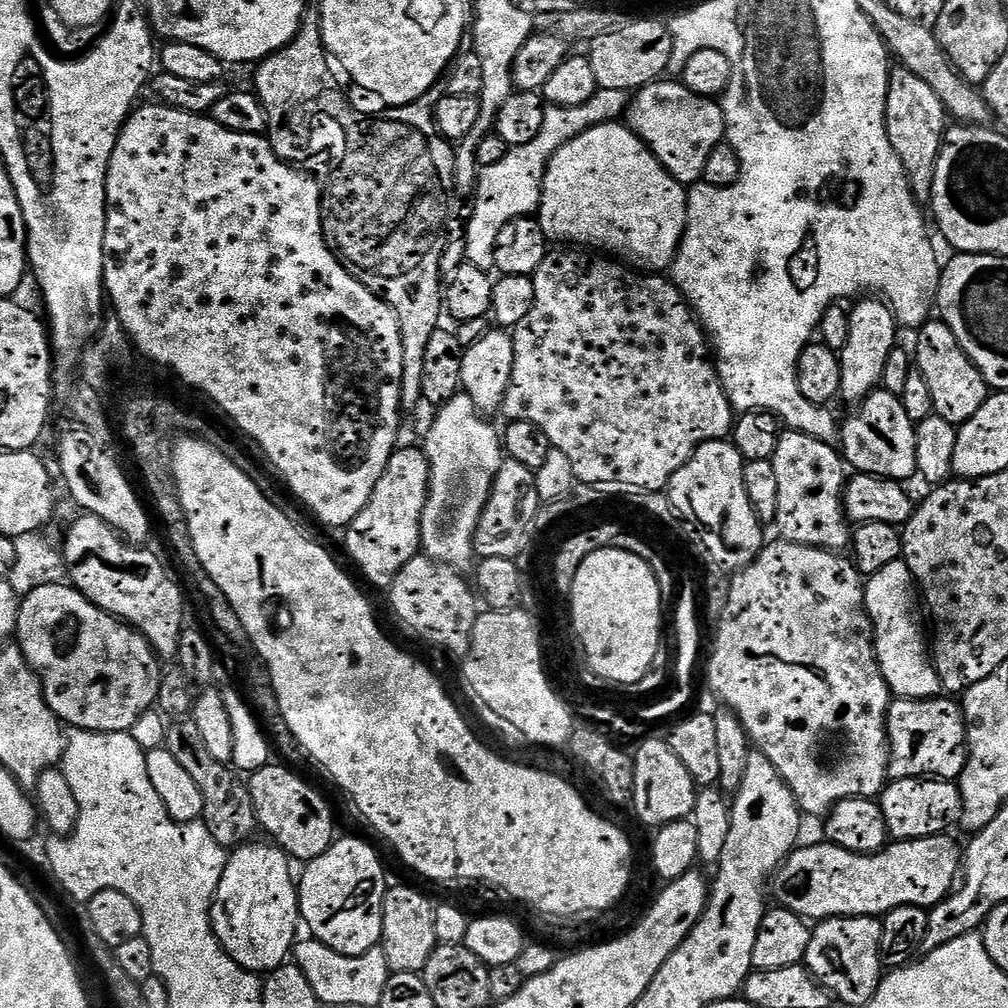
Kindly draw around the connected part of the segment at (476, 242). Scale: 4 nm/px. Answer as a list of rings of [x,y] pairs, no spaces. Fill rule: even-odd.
[[[600,88],[594,98],[590,98],[590,102],[582,102],[580,106],[548,106],[542,130],[538,130],[538,135],[531,142],[526,142],[526,146],[509,148],[502,162],[480,168],[472,216],[468,220],[466,234],[467,263],[478,266],[483,272],[491,273],[496,266],[494,250],[498,234],[502,234],[502,226],[506,226],[506,222],[514,222],[514,218],[532,216],[539,209],[540,195],[544,192],[544,172],[554,154],[562,150],[566,142],[578,138],[578,134],[599,124],[619,121],[627,113],[629,103],[629,93]]]

